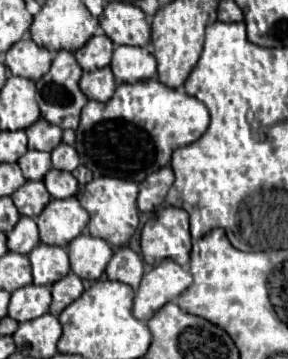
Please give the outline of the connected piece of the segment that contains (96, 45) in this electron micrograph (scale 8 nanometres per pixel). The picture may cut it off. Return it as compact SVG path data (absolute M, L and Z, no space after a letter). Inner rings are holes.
M96 35L84 47L80 47L74 55L84 71L94 71L110 65L112 51L114 51L114 43L106 35Z

